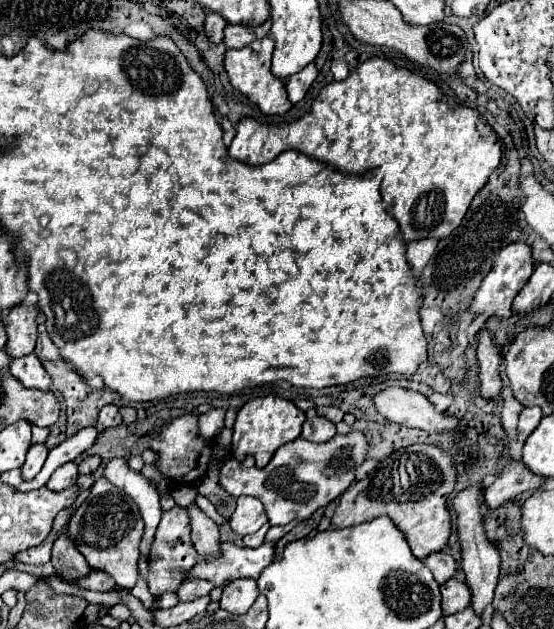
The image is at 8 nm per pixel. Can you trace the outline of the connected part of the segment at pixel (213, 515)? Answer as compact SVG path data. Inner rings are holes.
M198 495L198 499L196 499L196 505L198 505L198 509L200 511L204 511L214 523L218 523L218 525L222 525L222 523L226 523L226 519L224 517L220 517L218 513L216 513L216 509L214 509L214 505L206 499L206 497L202 497L202 495Z

